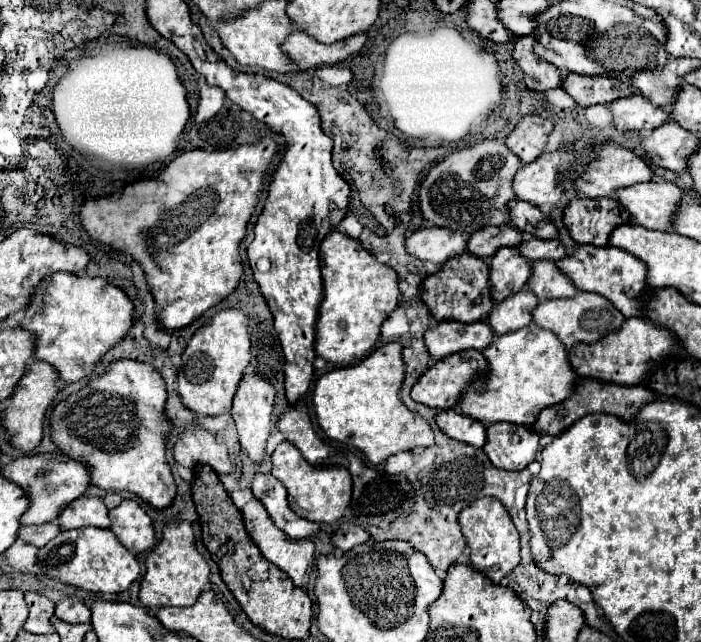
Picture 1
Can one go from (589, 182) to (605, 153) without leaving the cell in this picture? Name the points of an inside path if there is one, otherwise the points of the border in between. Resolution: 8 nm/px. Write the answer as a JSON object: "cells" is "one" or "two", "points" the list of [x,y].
{"cells":"one","points":[[605,170]]}

